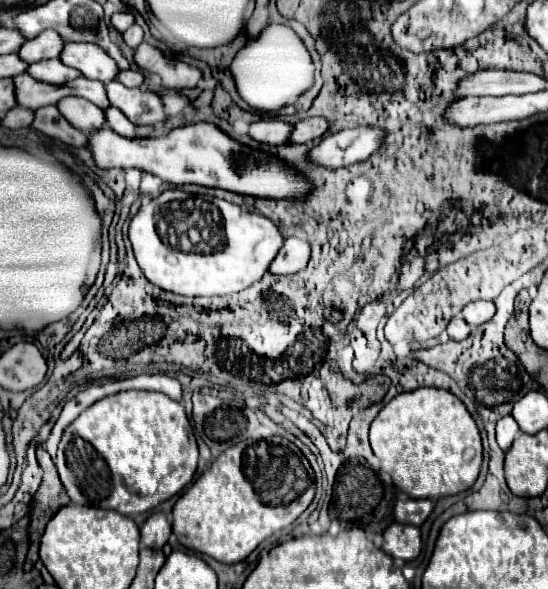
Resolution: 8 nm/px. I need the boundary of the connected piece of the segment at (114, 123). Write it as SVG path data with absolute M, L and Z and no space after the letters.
M111 107L109 111L105 111L107 115L107 127L111 127L115 133L119 133L121 137L127 137L127 139L145 139L153 133L153 127L141 127L141 125L135 125L131 123L119 109Z

